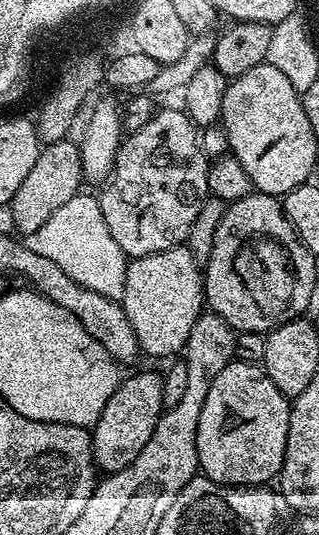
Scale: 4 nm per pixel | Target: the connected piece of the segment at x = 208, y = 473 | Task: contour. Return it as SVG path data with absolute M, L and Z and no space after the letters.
M233 360L229 362L218 376L214 376L214 384L210 384L210 392L206 392L206 404L202 404L202 416L198 416L198 428L196 429L196 461L203 477L220 482L223 486L263 486L271 483L279 475L284 463L284 453L286 452L286 440L288 439L288 425L290 424L290 399L274 385L274 380L266 376L263 365L254 362L242 362Z

